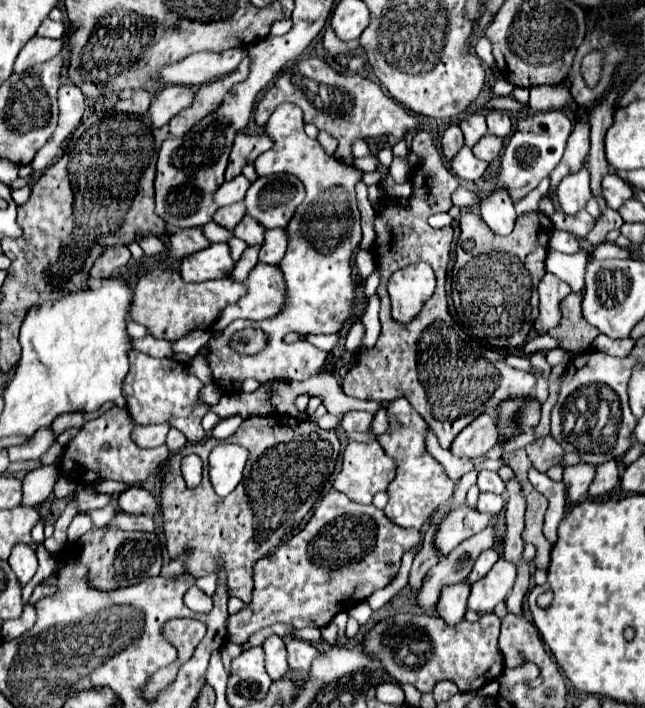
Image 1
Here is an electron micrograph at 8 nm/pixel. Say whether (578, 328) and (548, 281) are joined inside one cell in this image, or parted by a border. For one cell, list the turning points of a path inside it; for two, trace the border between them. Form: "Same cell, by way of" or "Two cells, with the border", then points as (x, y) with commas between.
Two cells, with the border (548, 332), (549, 329), (559, 324), (561, 320), (560, 302), (572, 292)

